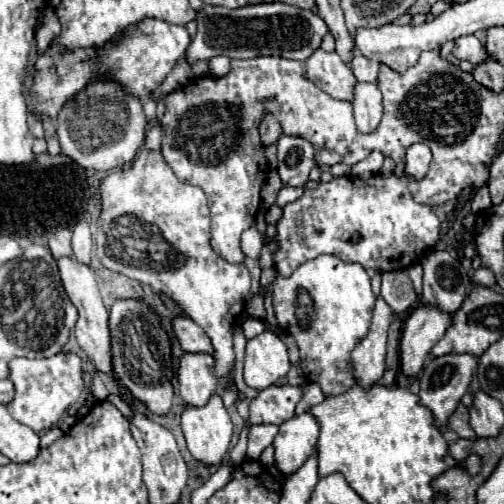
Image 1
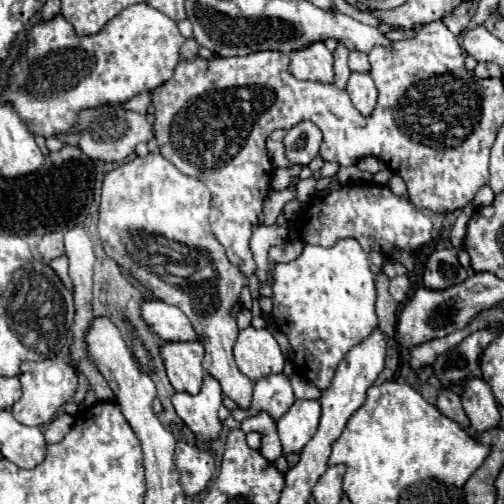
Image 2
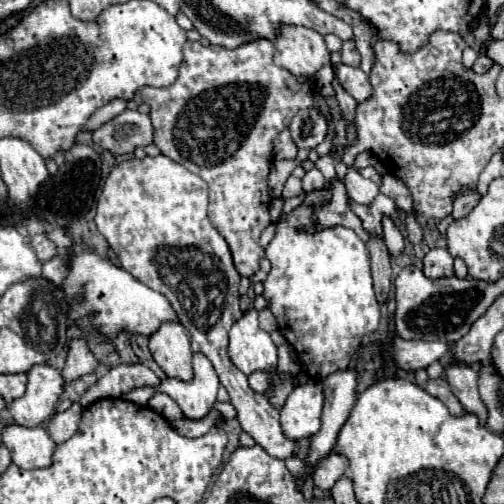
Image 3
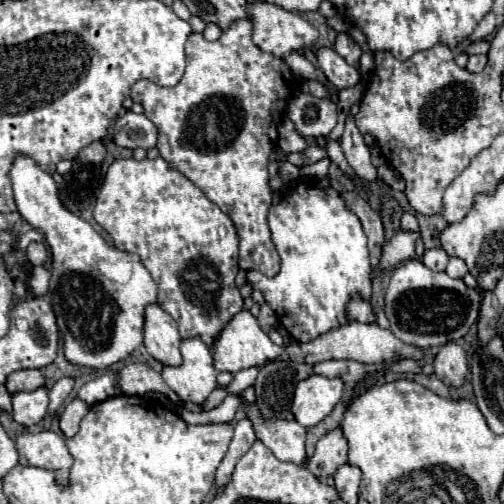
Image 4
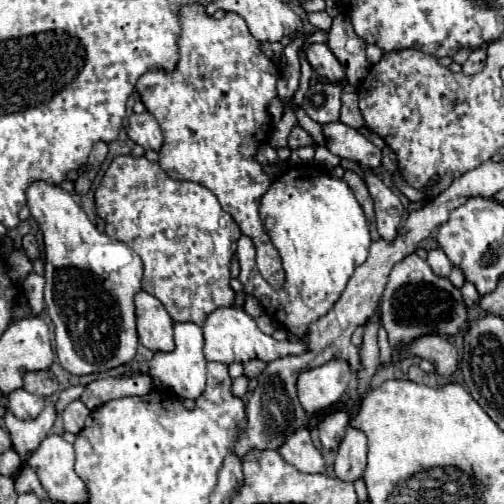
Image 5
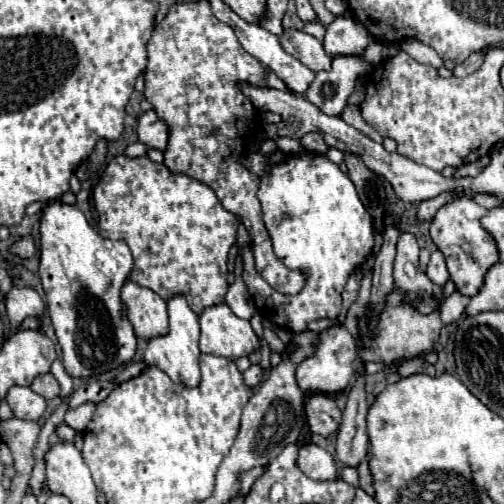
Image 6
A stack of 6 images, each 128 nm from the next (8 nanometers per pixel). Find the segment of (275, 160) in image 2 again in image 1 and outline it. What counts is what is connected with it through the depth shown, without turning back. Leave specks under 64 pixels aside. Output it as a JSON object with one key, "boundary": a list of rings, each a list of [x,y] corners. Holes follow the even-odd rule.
{"boundary":[[[272,114],[264,116],[264,120],[260,122],[260,138],[262,138],[262,144],[264,144],[264,146],[276,144],[278,138],[280,138],[280,134],[282,134],[280,122],[278,122]]]}

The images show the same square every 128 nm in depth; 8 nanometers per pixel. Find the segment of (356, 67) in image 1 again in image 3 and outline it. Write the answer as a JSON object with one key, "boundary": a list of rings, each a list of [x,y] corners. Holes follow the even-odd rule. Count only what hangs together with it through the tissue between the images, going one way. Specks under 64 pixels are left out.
{"boundary":[[[344,40],[340,56],[342,56],[342,62],[348,64],[348,66],[358,66],[360,64],[360,54],[354,46],[354,40]]]}

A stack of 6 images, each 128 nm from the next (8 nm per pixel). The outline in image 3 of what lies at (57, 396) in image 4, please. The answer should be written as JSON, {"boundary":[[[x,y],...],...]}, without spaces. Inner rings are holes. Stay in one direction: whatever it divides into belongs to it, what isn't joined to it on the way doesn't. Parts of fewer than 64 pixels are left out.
{"boundary":[[[74,340],[70,350],[68,350],[68,358],[66,358],[66,366],[62,370],[62,378],[64,384],[70,384],[72,380],[94,372],[98,366],[98,360],[94,358],[94,354],[88,350],[84,340]]]}

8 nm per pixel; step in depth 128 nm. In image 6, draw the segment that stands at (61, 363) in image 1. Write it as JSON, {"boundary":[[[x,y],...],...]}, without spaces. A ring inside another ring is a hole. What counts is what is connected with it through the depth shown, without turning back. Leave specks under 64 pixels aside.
{"boundary":[[[12,386],[6,394],[6,402],[14,416],[22,420],[38,420],[46,410],[46,400],[26,386]]]}

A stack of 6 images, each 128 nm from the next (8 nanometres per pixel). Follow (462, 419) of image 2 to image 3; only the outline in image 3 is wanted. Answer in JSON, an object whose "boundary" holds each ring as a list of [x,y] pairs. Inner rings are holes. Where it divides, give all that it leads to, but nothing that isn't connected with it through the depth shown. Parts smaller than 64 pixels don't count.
{"boundary":[[[436,378],[436,380],[428,380],[426,382],[426,392],[440,398],[448,410],[454,414],[454,416],[462,416],[464,414],[464,408],[460,404],[460,400],[452,394],[452,390],[448,388],[448,382],[444,378]]]}

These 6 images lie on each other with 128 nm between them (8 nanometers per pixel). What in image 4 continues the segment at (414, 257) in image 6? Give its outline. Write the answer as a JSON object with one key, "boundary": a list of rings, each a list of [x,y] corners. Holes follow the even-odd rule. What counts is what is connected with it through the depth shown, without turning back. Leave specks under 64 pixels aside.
{"boundary":[[[406,260],[394,270],[386,294],[384,312],[390,322],[390,332],[404,344],[418,348],[444,346],[450,340],[460,340],[468,334],[478,318],[480,290],[470,290],[462,280],[450,278],[446,272],[432,272],[420,260]]]}

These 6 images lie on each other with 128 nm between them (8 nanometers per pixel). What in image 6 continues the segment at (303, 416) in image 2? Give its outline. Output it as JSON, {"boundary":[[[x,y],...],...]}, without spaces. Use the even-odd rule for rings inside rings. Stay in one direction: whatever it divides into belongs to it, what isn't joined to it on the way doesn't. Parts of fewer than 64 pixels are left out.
{"boundary":[[[332,324],[330,328],[318,334],[316,350],[298,364],[296,368],[298,386],[302,388],[302,392],[324,392],[324,394],[342,392],[354,374],[354,360],[356,360],[354,336],[346,330],[344,324]]]}

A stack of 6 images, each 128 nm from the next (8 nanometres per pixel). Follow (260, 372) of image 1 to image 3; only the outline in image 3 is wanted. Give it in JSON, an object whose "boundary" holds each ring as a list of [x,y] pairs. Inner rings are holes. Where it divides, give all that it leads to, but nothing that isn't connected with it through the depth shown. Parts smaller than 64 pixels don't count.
{"boundary":[[[248,310],[244,316],[230,328],[228,356],[232,364],[244,372],[252,374],[256,370],[274,372],[278,364],[276,346],[268,332],[258,326],[258,312]]]}

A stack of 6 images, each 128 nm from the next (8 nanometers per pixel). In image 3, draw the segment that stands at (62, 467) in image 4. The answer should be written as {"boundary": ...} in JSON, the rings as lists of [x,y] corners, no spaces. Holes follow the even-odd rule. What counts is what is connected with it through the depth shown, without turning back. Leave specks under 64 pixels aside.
{"boundary":[[[6,426],[2,434],[4,446],[12,452],[12,462],[20,468],[48,468],[52,466],[52,454],[56,442],[42,426]]]}

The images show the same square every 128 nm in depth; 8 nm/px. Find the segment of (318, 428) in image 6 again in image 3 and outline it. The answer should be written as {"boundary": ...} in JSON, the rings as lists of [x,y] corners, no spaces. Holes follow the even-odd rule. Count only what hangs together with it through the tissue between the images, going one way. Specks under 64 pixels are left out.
{"boundary":[[[330,452],[326,458],[322,458],[314,468],[314,484],[322,490],[330,490],[332,484],[344,474],[348,468],[348,458],[336,452]]]}

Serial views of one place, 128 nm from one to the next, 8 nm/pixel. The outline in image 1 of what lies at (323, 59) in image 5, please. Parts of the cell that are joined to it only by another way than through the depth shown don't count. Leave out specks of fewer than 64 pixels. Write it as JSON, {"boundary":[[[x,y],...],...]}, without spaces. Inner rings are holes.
{"boundary":[[[356,82],[354,84],[354,118],[360,132],[372,132],[380,124],[382,116],[382,94],[376,84]]]}

